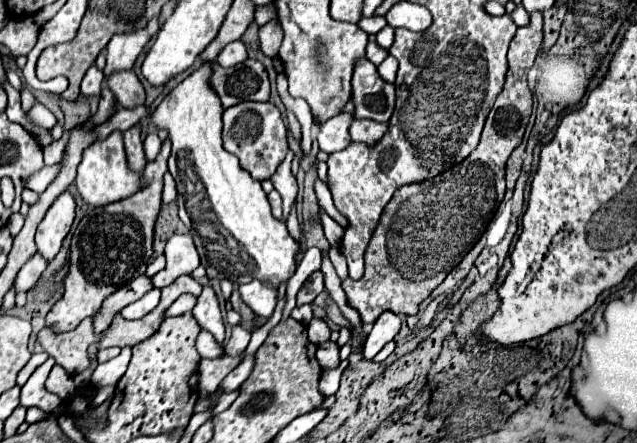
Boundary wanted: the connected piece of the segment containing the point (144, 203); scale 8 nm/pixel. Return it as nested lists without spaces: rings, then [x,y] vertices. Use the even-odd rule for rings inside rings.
[[[165,139],[157,159],[147,161],[147,167],[143,171],[143,175],[147,179],[145,189],[133,193],[131,197],[127,197],[123,201],[115,201],[111,205],[97,207],[97,209],[93,209],[93,215],[87,215],[83,219],[83,223],[79,225],[79,229],[75,231],[75,235],[71,239],[71,271],[69,271],[69,275],[65,279],[63,299],[57,301],[53,305],[53,309],[47,313],[45,327],[49,327],[51,331],[57,331],[57,333],[59,331],[61,333],[63,331],[73,331],[85,317],[91,317],[101,307],[103,299],[107,299],[111,293],[115,293],[117,289],[127,285],[131,279],[145,273],[147,263],[151,259],[151,253],[153,253],[153,227],[155,227],[157,213],[161,209],[161,189],[163,189],[163,175],[167,173],[169,151],[171,151],[171,141]]]

